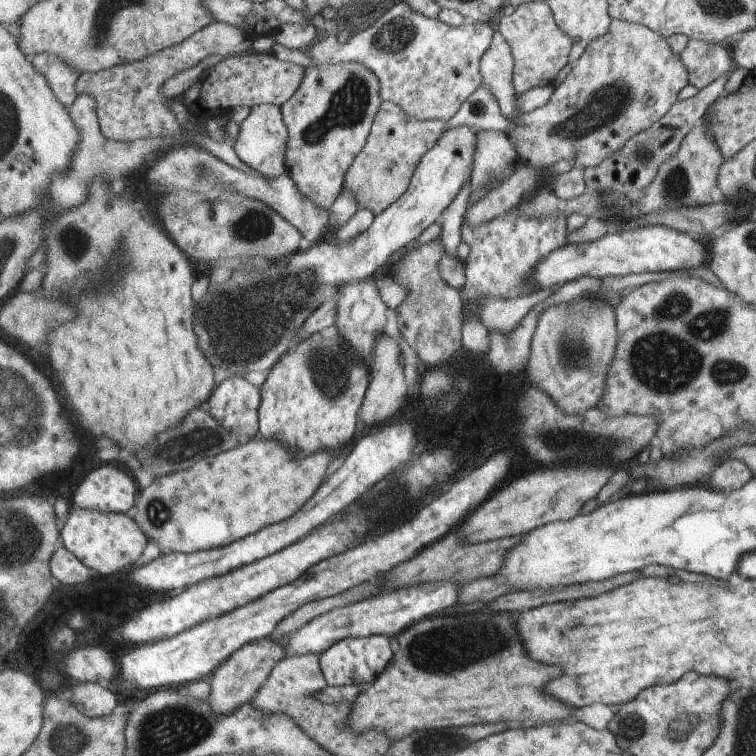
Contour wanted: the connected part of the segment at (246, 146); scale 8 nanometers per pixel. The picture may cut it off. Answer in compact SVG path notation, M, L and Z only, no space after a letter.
M263 104L263 106L251 108L251 114L243 122L239 140L233 144L233 148L239 160L243 160L255 172L267 178L281 178L283 174L287 174L287 168L285 168L285 146L287 144L289 144L289 130L283 118L283 108L275 104Z

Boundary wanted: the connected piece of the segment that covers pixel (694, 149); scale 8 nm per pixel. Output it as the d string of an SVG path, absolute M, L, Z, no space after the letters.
M713 106L707 110L703 122L685 136L677 154L659 166L653 184L649 184L645 190L645 196L639 202L633 202L639 208L639 214L659 214L659 212L671 212L671 210L677 210L683 206L685 208L705 206L711 202L711 198L709 198L711 188L715 186L719 168L723 164L723 154L713 136L715 130L713 130L713 124L709 118L711 112L713 112Z

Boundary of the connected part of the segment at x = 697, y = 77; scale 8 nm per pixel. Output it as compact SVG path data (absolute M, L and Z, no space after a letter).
M689 40L679 54L689 72L689 86L703 90L721 76L735 70L735 60L727 44L709 44L701 40Z

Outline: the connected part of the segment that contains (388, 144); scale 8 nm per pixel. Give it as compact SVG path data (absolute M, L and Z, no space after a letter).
M383 102L375 118L371 138L347 174L345 188L359 194L361 208L371 208L375 216L381 216L409 192L419 164L443 138L443 124L445 122L441 120L415 120L399 104Z

